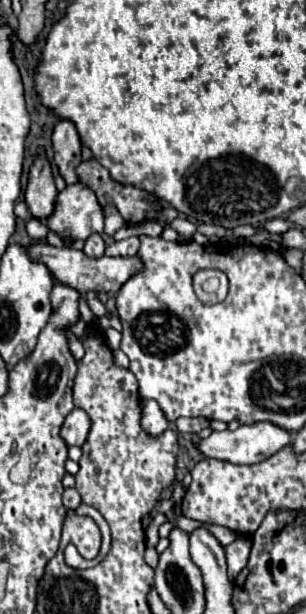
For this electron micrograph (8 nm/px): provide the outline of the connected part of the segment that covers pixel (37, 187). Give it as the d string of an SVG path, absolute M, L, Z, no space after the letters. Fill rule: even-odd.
M40 151L38 159L30 169L30 179L24 197L26 197L28 211L34 219L46 221L54 213L58 191L54 187L54 177L50 171L50 163L44 157L44 151Z

